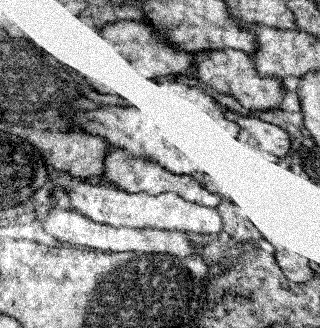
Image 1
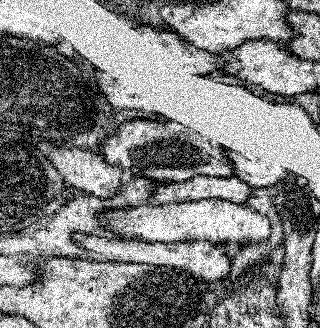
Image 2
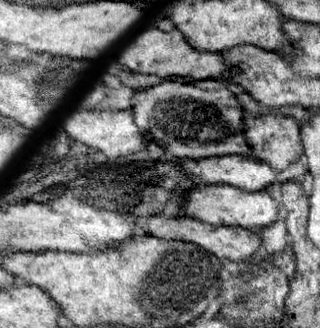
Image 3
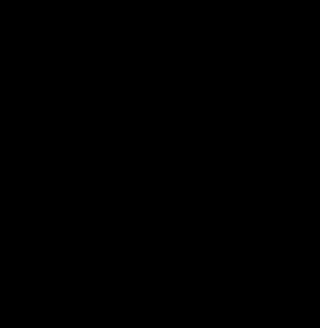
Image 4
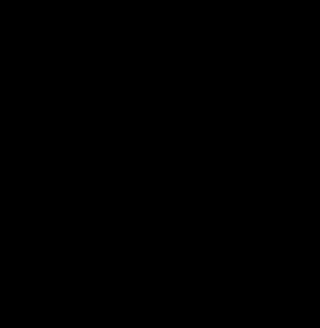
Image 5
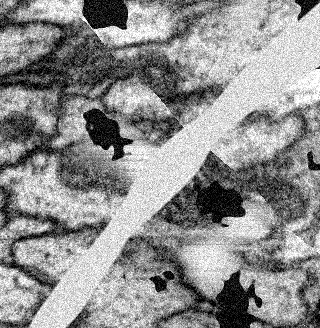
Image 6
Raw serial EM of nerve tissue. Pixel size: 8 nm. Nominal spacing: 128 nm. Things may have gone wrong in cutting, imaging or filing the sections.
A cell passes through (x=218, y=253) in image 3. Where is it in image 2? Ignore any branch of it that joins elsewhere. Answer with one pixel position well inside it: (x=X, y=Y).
(x=209, y=264)

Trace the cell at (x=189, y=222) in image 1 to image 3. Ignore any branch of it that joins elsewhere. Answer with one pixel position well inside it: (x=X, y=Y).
(x=219, y=204)

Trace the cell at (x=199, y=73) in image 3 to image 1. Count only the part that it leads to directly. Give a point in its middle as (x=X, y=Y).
(x=130, y=47)

